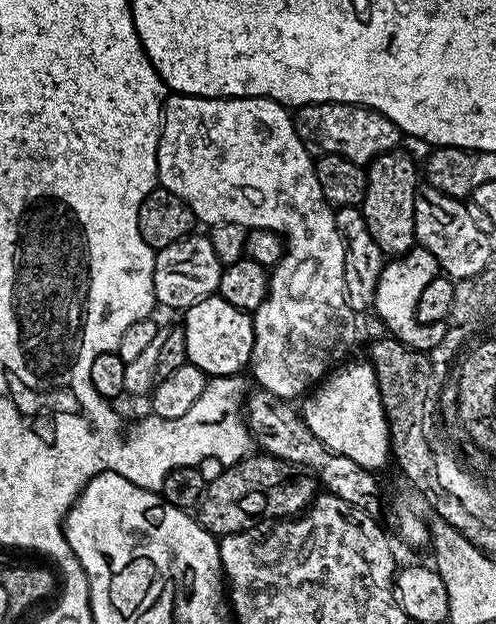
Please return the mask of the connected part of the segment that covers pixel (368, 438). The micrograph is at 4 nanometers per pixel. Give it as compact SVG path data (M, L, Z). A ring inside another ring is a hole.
M370 363L346 364L336 367L302 401L301 415L309 430L313 430L329 450L353 458L357 466L380 470L389 464L391 433L387 431L387 419L381 406L379 383Z

